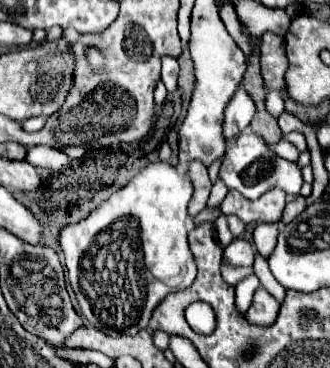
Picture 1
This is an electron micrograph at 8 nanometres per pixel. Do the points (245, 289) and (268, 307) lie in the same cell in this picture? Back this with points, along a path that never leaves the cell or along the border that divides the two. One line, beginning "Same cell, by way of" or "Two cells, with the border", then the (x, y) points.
Two cells, with the border (246, 318), (247, 311), (250, 309), (255, 291), (258, 291), (260, 288)

